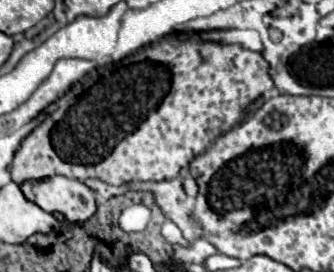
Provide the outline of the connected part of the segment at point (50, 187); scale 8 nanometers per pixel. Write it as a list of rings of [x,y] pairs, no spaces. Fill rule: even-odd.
[[[66,176],[40,178],[20,184],[22,194],[44,212],[60,212],[72,224],[82,224],[96,212],[94,192],[80,180]]]

